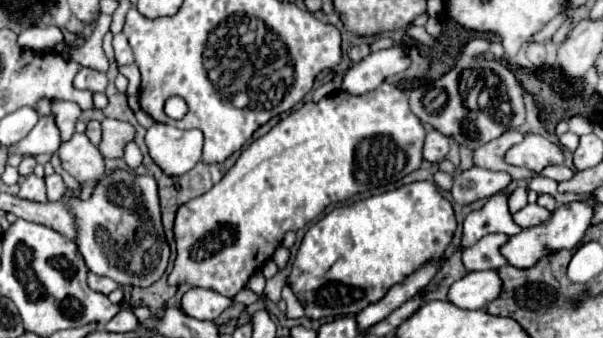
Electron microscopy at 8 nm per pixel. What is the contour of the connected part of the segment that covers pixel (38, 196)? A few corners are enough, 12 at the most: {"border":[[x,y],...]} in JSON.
{"border":[[26,176],[20,198],[46,202],[44,178]]}

